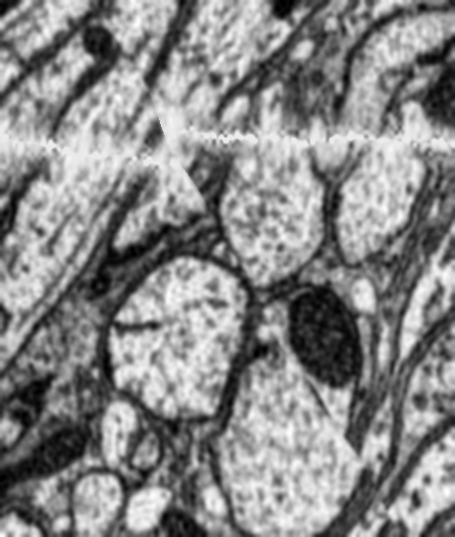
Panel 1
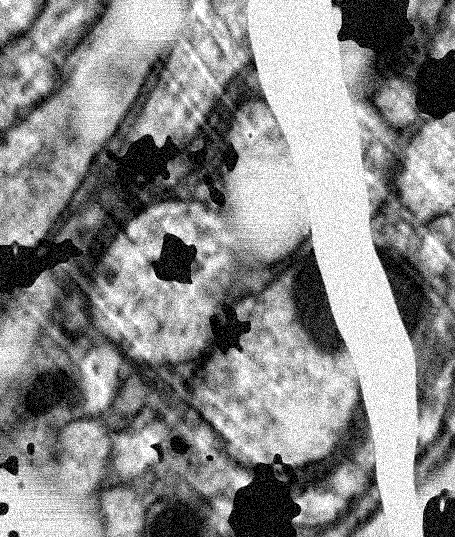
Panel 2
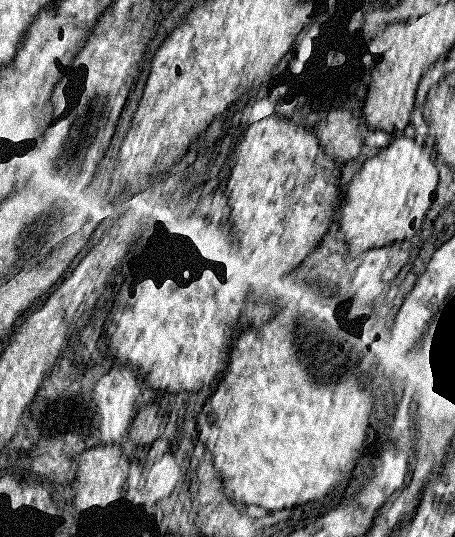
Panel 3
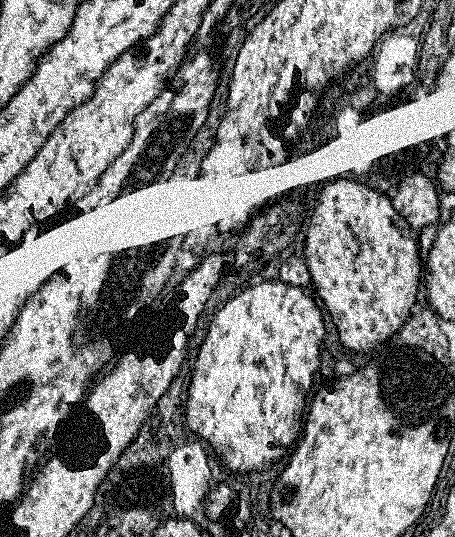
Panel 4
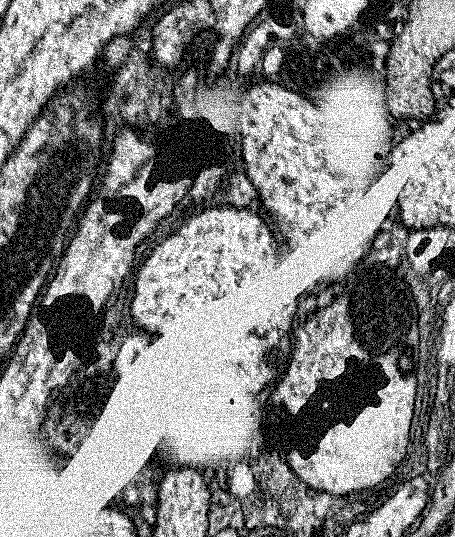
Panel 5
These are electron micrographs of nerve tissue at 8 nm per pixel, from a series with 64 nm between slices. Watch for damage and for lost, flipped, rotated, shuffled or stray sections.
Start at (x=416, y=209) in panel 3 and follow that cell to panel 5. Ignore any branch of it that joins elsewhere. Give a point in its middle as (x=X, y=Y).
(x=437, y=189)

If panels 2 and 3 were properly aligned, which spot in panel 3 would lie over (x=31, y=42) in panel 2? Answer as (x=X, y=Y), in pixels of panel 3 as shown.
(x=16, y=75)

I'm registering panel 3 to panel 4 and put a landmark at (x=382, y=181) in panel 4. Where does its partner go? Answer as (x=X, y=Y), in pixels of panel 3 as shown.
(x=310, y=114)

